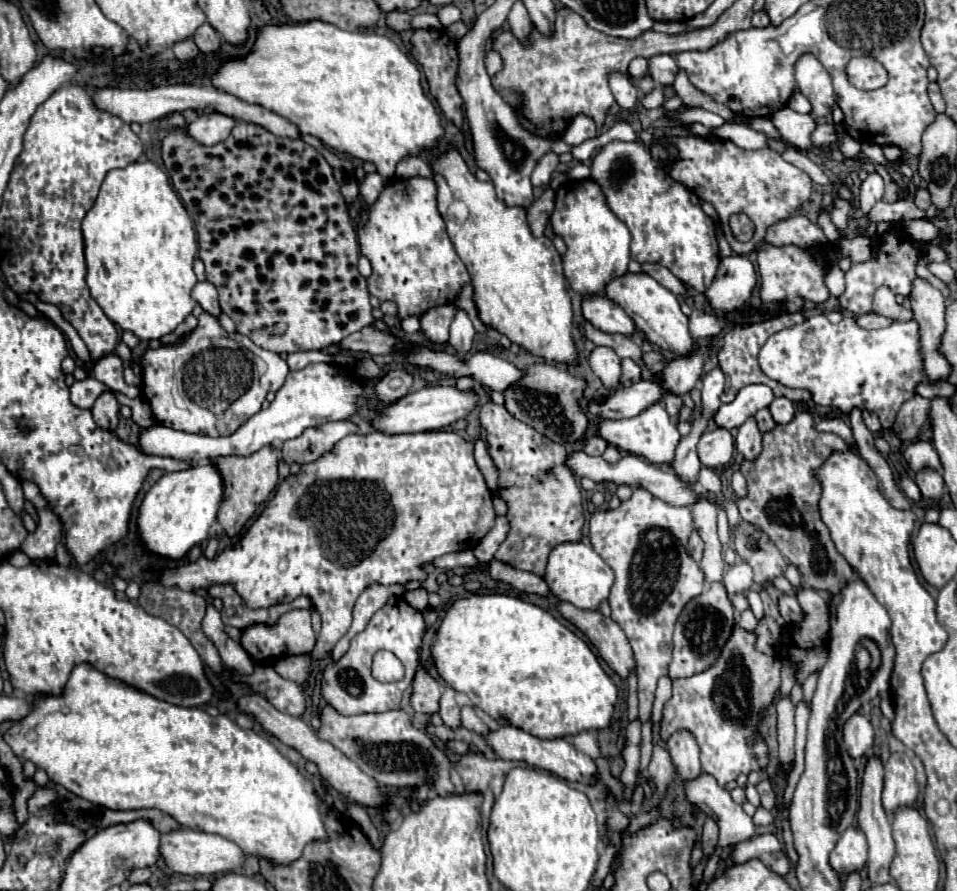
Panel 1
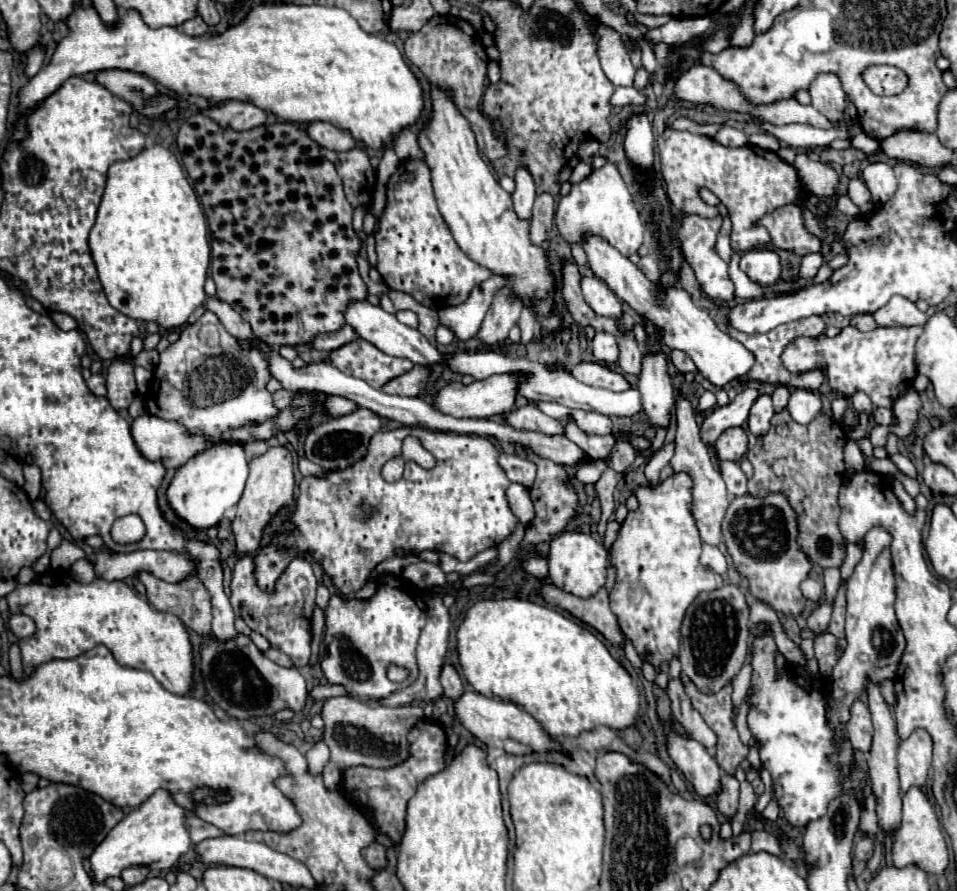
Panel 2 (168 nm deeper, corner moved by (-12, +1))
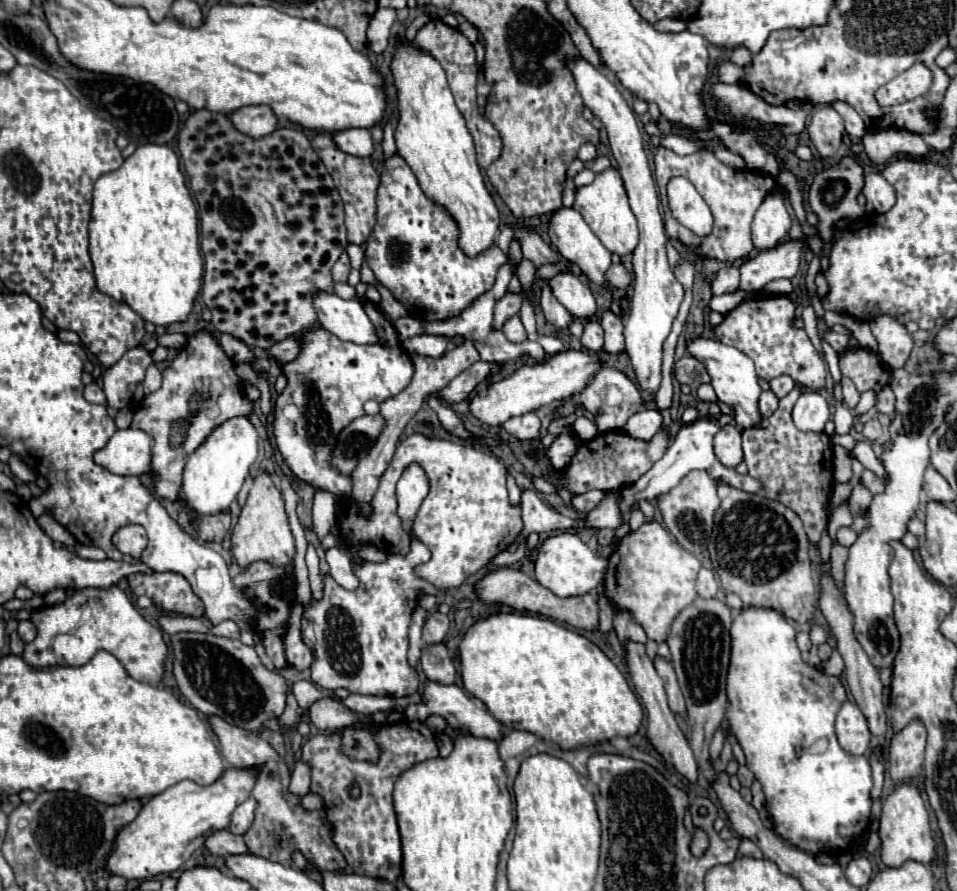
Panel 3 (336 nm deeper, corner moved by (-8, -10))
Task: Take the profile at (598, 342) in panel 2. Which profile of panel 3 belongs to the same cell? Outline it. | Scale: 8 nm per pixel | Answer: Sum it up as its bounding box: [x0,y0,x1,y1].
[581,321,603,353]

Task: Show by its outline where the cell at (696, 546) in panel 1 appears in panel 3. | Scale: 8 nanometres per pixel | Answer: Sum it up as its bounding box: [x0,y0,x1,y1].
[697,567,719,599]

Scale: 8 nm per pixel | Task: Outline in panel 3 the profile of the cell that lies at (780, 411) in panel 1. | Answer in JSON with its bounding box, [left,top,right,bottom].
[793,391,829,431]

